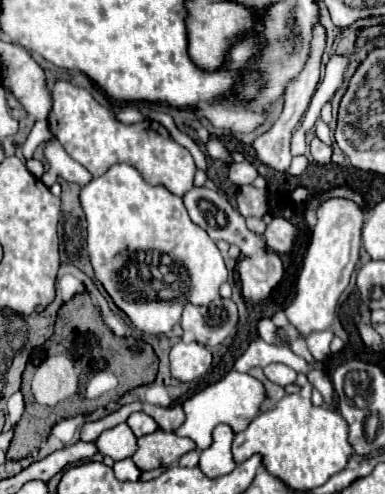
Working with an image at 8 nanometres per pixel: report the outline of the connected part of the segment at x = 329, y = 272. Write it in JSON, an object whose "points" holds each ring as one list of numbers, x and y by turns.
{"points":[[346,198,326,200,318,206,318,222,312,228,312,240,304,256,302,272,298,276,298,290,292,304,284,310,286,318,304,336,316,330,328,330,334,320,336,302,350,282,358,262,360,230,364,224,362,208]]}

